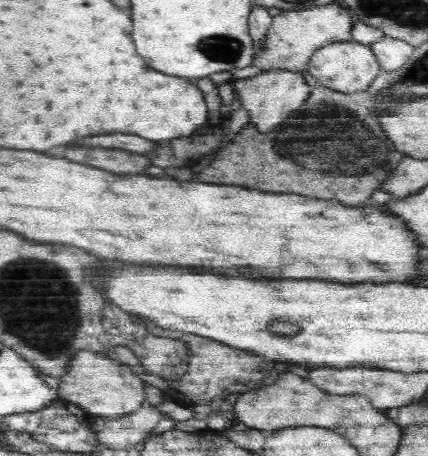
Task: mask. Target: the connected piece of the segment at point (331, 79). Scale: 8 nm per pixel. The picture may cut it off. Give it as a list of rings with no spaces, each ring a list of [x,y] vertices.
[[[350,40],[331,42],[316,49],[309,58],[307,69],[321,87],[351,93],[368,87],[369,83],[373,82],[373,78],[376,78],[376,74],[380,74],[381,64],[370,44]]]

